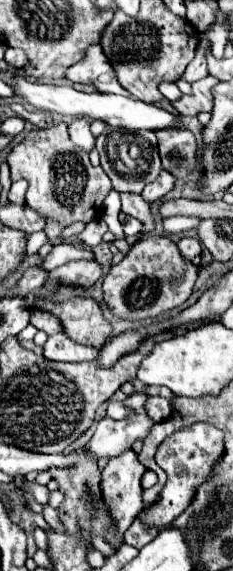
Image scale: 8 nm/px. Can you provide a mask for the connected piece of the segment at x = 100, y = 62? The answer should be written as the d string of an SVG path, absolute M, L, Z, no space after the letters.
M98 44L90 46L86 56L68 68L66 78L70 82L78 82L78 84L92 84L98 92L104 94L122 94L122 96L130 96L120 82L116 80L114 68L108 64L108 58L104 56L102 48Z

